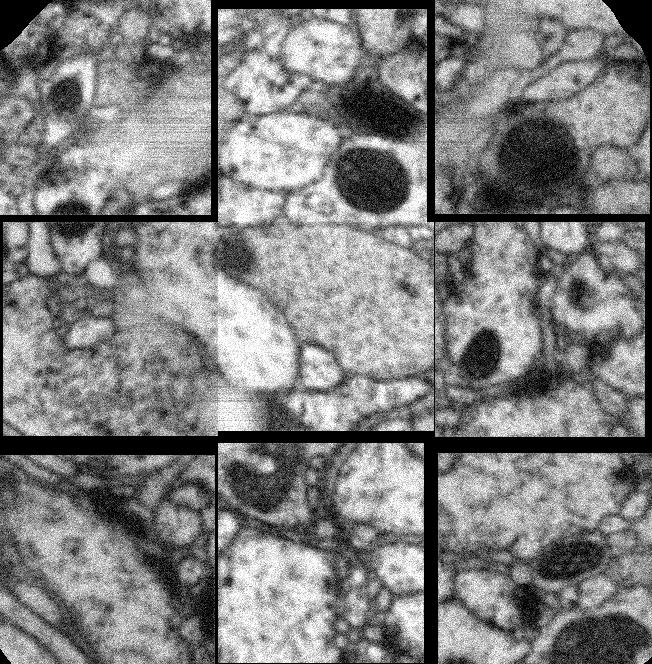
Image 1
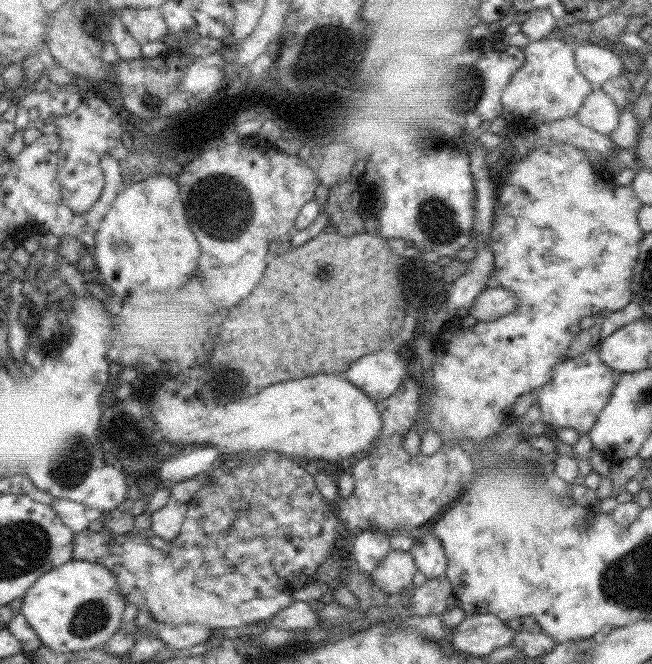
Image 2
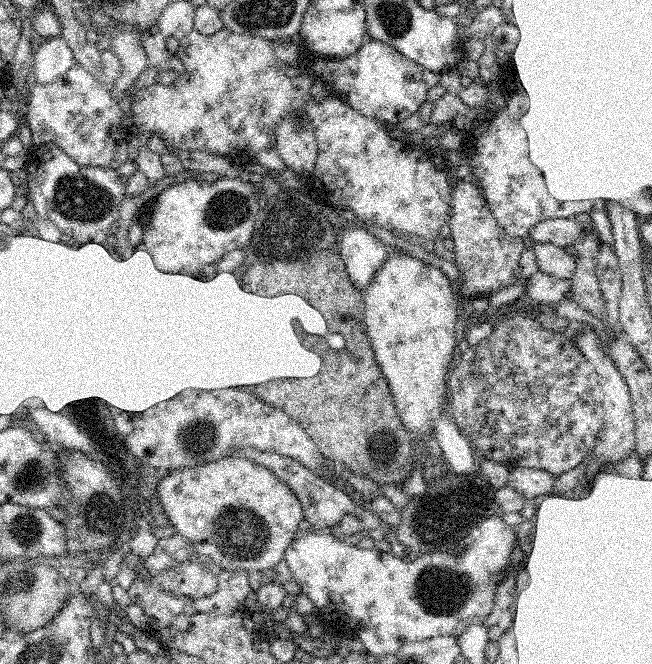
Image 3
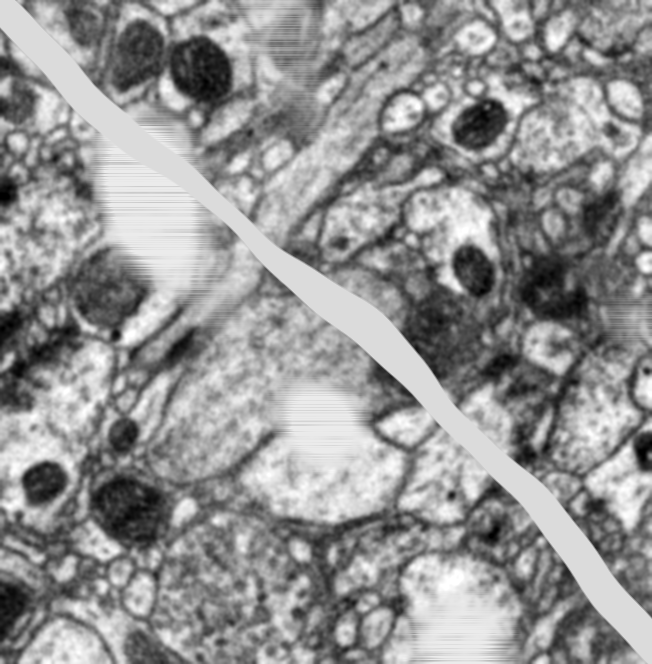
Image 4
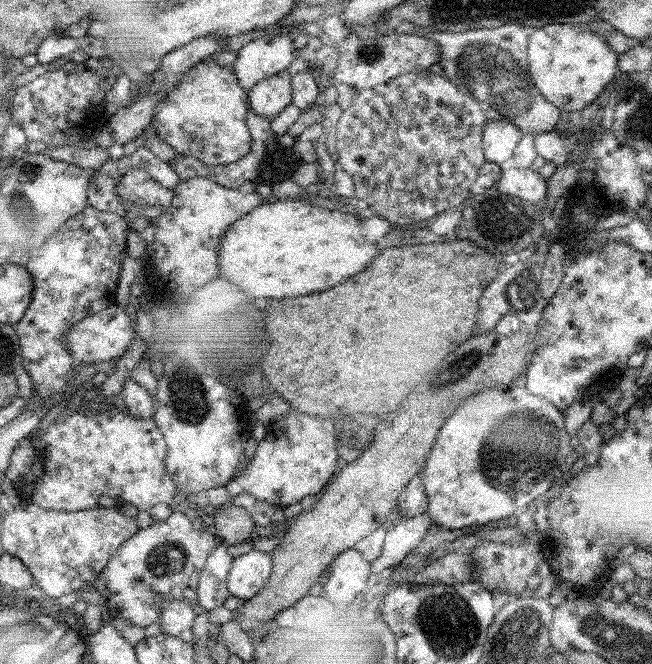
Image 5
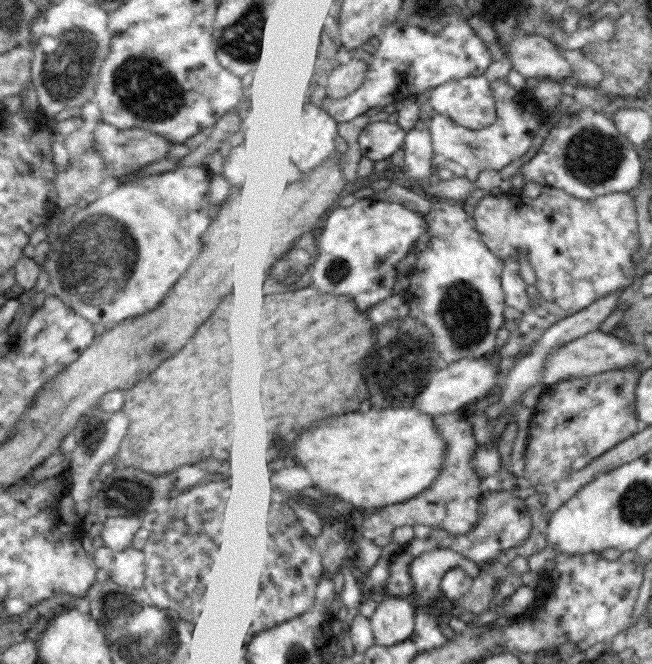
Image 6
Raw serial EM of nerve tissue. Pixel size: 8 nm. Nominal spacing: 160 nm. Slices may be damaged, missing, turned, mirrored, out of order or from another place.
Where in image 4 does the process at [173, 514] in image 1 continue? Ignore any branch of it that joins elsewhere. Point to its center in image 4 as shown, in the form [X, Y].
[377, 626]

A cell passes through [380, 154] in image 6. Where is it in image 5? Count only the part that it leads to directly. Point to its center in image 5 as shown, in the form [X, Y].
[247, 574]

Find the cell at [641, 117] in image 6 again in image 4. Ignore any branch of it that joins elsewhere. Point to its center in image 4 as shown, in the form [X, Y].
[624, 96]

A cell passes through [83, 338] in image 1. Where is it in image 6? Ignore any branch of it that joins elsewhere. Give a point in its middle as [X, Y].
[129, 568]

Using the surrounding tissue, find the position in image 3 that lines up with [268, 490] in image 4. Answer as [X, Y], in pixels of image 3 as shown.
[427, 364]

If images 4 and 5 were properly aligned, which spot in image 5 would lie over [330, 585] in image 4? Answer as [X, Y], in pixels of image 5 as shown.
[316, 146]

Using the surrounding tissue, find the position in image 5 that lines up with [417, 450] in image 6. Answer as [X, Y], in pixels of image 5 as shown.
[225, 256]

